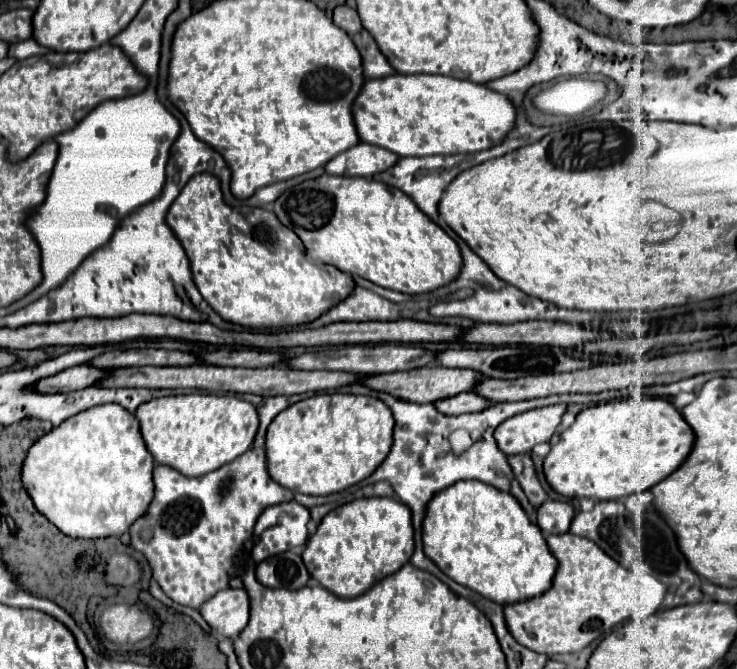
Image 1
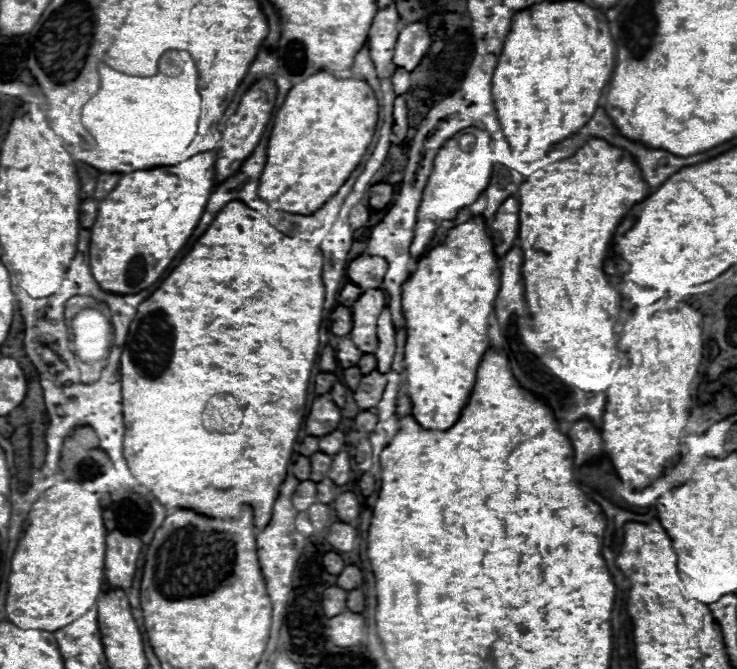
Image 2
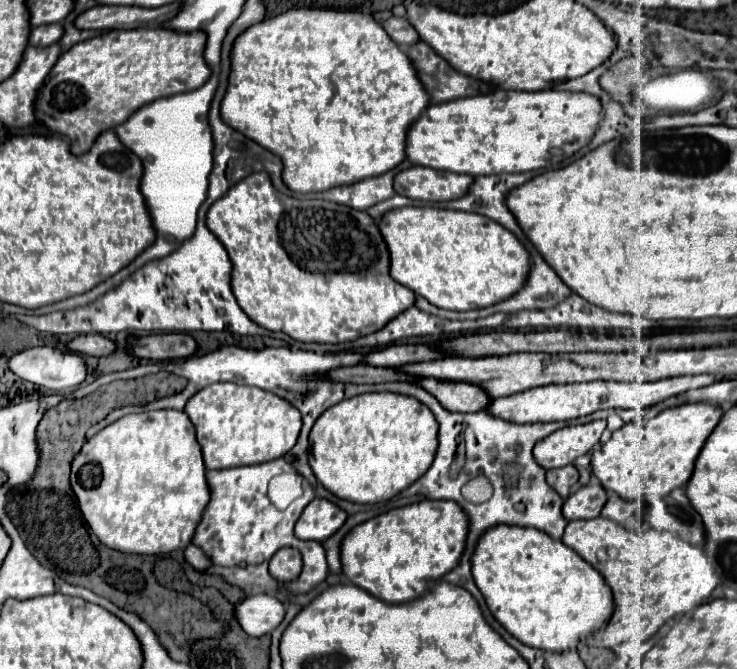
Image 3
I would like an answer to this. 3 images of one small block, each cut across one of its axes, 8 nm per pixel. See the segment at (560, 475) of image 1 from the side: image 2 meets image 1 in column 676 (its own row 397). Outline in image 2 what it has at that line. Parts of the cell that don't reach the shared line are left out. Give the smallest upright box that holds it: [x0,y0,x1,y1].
[402,216,500,430]

